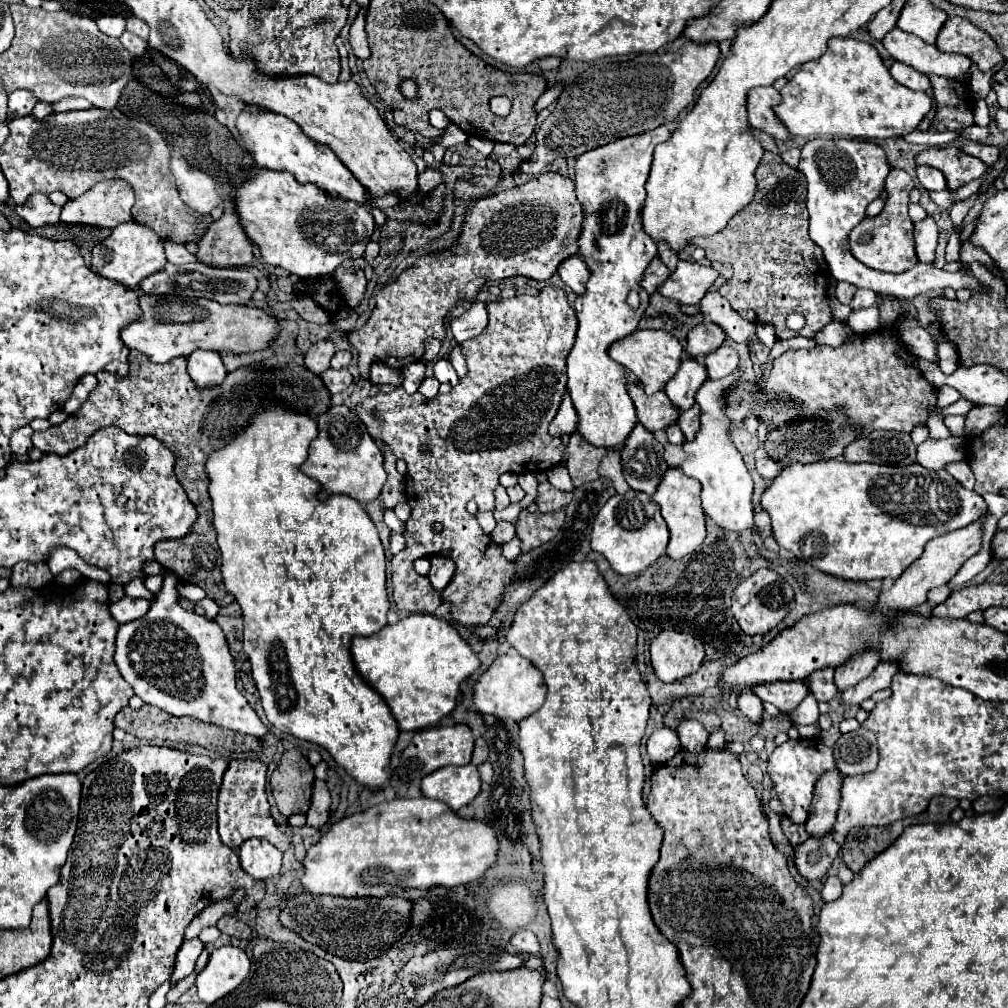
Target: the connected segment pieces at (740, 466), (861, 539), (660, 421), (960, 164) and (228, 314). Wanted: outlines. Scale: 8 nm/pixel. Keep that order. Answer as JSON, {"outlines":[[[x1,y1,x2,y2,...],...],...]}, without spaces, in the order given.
{"outlines":[[[737,368,725,379,719,379,719,381,707,379,699,387,699,391,695,393,695,403,699,403,699,407,701,407,701,427,693,441,683,443,685,461,681,463,683,473,699,479,703,485,701,501,703,501,705,515,709,515,719,527,723,527,727,531,743,531,747,527,749,529,755,527,753,503,751,503,753,479,741,459,741,453,737,451,735,443,731,441,733,423,731,423,731,419,725,417,727,391,742,374,743,370]],[[829,459,829,461,819,461,819,463,793,463,789,467,785,467,781,471,779,477,773,479,773,483,769,485,769,489,763,493,761,497,761,505,763,509,771,515,771,525,773,525,773,537,779,543,779,547,791,551,797,559,803,559,805,563,813,565,815,569,841,577,841,579,861,579,861,581,869,581,869,579,885,579,885,577,893,577,899,579,903,575,903,571,923,553,923,547,929,539,951,533,955,529,961,529,973,521,977,521,979,517,983,517,983,513,987,513,987,503,983,501,983,497,971,489,963,489,961,485,957,485,957,481,945,471,945,469,925,469,919,463,913,465,905,465,905,467,891,467,891,465,875,465,875,463,847,463,847,461,837,461,837,459]],[[629,383,627,391,635,403,637,419,645,429,659,431,659,429,667,429,671,423,677,421,679,413,671,405,669,397,663,391,653,393,653,395,645,395,645,391,639,383]],[[957,147,925,149,915,157,915,163,917,165,931,165,931,167,939,169,945,175,949,189,959,189,965,183,979,179,987,171,987,165,983,161,963,153]],[[143,295,139,299,143,315,121,331,121,339,129,349,145,353,155,363,173,357,189,357,195,349,251,353,267,349,281,333,279,321,265,309,253,305,221,305,211,299,191,299,177,295]]]}

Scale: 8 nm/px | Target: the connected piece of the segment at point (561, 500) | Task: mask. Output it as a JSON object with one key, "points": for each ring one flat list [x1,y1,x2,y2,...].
{"points":[[548,481,541,483,537,488,535,503,539,511,549,513,565,507,571,501,571,493,555,489]]}

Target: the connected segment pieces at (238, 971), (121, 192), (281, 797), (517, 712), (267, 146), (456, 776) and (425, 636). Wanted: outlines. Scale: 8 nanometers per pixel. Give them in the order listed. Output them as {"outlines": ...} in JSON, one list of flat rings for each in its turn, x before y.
{"outlines":[[[235,945,219,947,211,953,207,967,199,973,195,987,203,1003,211,1005,213,1001,225,997,237,989,249,973,249,957,243,949]],[[101,181,81,197,67,201,61,209,61,221,113,229,131,219,133,201,133,189,125,181]],[[289,749,271,775,271,789,281,815,307,813,311,805,313,767,299,749]],[[509,653,509,655,497,657,493,665,481,675,481,679,475,685,473,703,481,713,495,715,501,719,521,721,543,705,545,693,547,693,547,685,543,681,541,671,519,653]],[[259,111,257,115,241,113,237,117,237,129,241,131,241,137,247,145,247,151,253,155,257,167,265,167,271,171,287,171,295,175,299,183,315,183,327,193,341,197,341,199,353,199,357,203,365,201,365,187,355,179,355,175,339,161,335,151,331,151,327,145,317,143,301,133,299,125,291,119,271,113,271,111]],[[475,765,463,767,443,767,435,773,423,777,421,791,425,797,439,799,451,805,453,811,459,811,463,805,469,805,481,789,481,779]],[[425,613,409,615,371,637,355,637,351,653,357,671,383,695,401,731,437,725,455,709,459,685,481,667,479,657,449,621]]]}

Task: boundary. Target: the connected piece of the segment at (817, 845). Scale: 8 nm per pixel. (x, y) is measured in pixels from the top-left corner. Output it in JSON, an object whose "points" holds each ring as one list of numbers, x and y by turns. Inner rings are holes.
{"points":[[827,833,827,837,821,839,807,839,801,843,801,847,795,849,795,865,801,877,807,881,813,879,825,879,831,863,839,855,839,845,833,839,833,833]]}

